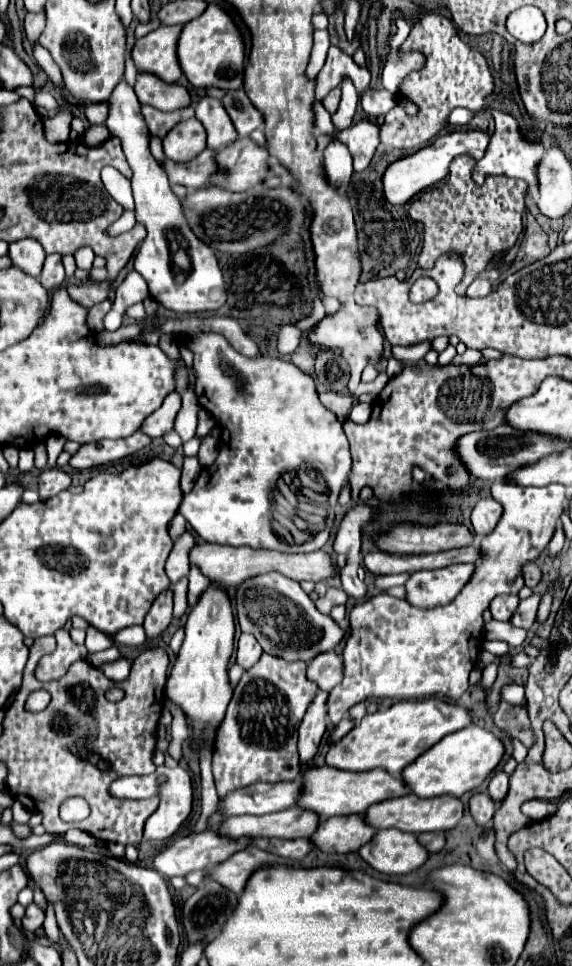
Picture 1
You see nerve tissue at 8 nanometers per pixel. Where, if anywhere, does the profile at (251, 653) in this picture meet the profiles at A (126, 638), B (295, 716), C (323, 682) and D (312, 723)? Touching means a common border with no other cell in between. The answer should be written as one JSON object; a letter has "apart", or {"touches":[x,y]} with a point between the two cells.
{"A":"apart","B":{"touches":[256,662]},"C":"apart","D":"apart"}

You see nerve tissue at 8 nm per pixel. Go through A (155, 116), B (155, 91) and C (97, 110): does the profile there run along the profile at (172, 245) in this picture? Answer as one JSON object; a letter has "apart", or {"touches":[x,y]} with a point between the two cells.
{"A":{"touches":[145,121]},"B":{"touches":[137,97]},"C":{"touches":[108,113]}}

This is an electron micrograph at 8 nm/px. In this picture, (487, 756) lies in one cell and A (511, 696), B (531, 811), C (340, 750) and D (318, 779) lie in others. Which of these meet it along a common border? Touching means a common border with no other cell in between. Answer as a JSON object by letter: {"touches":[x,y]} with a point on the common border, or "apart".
{"A":"apart","B":"apart","C":{"touches":[431,746]},"D":{"touches":[404,784]}}

